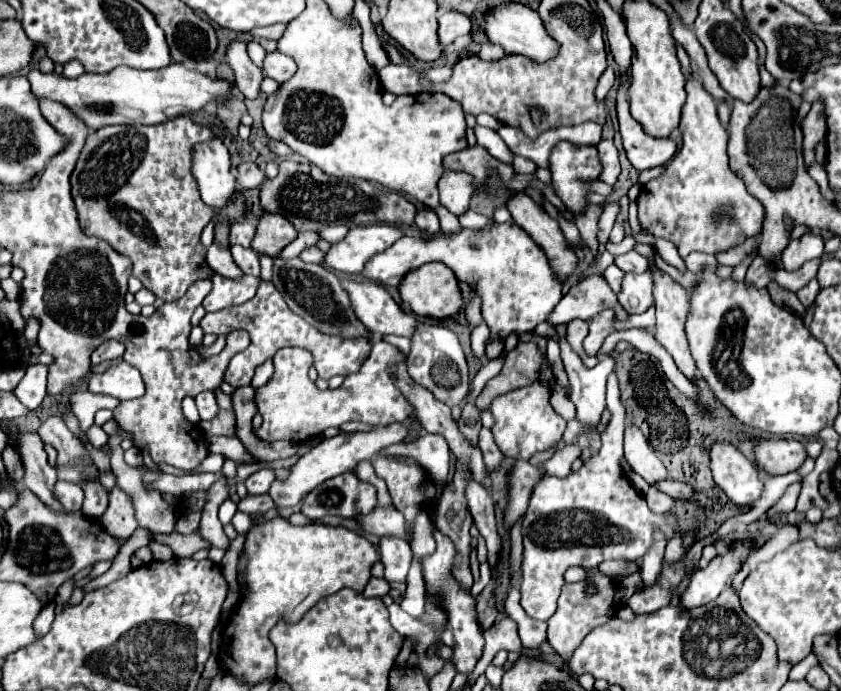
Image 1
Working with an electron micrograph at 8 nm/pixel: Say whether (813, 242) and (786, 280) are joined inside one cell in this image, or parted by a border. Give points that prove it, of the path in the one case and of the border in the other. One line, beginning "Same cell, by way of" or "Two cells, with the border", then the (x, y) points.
Two cells, with the border (779, 266), (789, 272), (796, 272), (804, 263), (821, 259)

